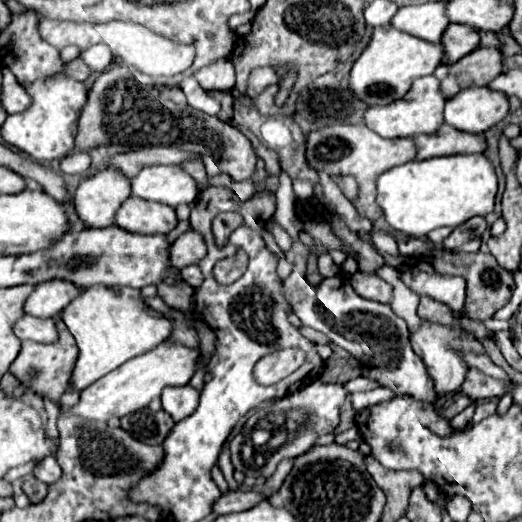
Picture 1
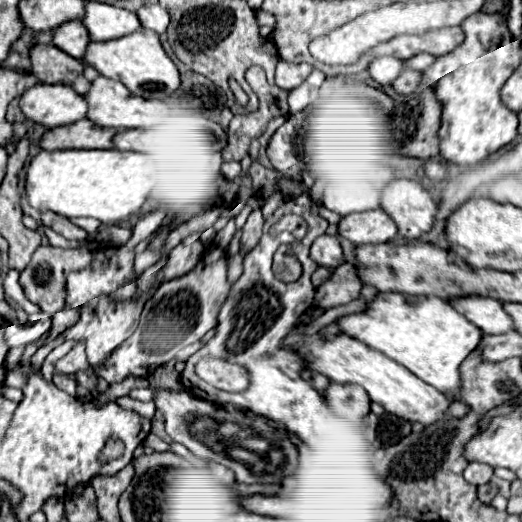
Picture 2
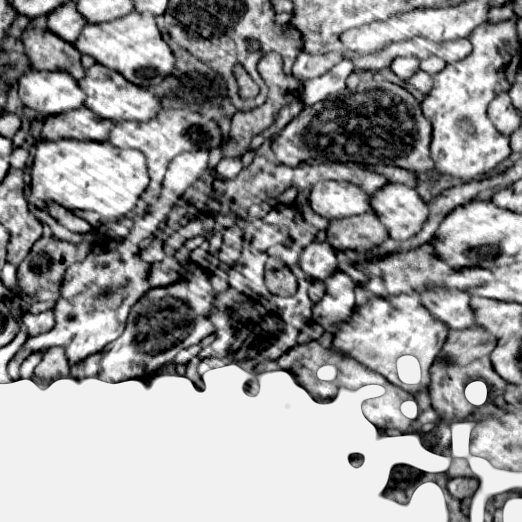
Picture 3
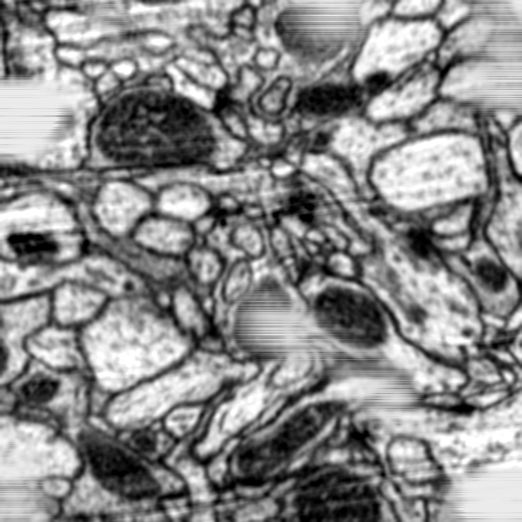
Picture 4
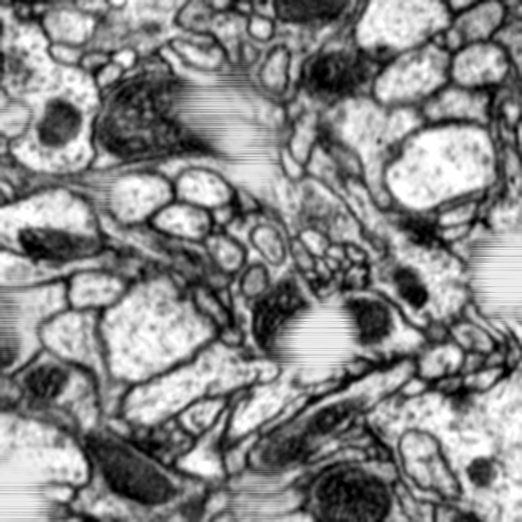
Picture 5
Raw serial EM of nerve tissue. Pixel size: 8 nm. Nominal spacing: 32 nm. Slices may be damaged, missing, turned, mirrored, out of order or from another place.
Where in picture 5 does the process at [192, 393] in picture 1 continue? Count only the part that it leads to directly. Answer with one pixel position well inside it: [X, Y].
[199, 417]

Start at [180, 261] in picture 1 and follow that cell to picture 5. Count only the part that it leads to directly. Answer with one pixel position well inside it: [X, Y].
[223, 251]

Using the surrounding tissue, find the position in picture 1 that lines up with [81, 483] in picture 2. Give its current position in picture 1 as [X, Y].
[428, 484]

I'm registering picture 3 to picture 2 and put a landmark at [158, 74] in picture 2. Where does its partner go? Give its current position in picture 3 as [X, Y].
[155, 59]

